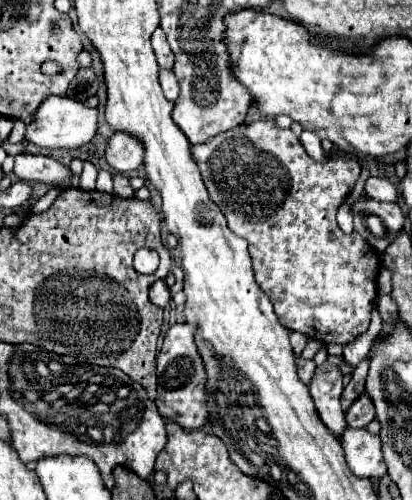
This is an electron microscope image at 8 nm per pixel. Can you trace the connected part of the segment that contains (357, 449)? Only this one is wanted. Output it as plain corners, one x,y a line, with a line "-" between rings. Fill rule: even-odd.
347,428
343,434
343,450
353,474
363,478
383,478
387,474
381,452
381,438
369,434
365,428

